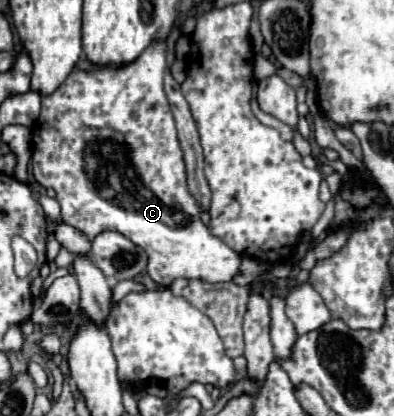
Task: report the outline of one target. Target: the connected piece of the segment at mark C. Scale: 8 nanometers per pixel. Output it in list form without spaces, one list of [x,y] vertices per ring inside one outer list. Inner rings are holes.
[[[154,41],[136,61],[126,63],[122,67],[102,67],[102,69],[94,69],[92,73],[74,69],[68,75],[68,79],[62,83],[62,87],[58,87],[58,91],[54,91],[52,95],[46,95],[42,99],[42,113],[34,125],[36,129],[32,129],[32,173],[34,173],[34,179],[42,187],[52,187],[56,191],[56,201],[60,203],[64,221],[68,225],[80,229],[88,239],[94,239],[102,231],[118,231],[118,233],[126,235],[132,243],[140,245],[148,253],[148,275],[156,283],[168,287],[178,277],[202,279],[208,283],[232,281],[232,277],[238,273],[240,255],[236,251],[232,251],[230,247],[226,247],[218,237],[208,233],[206,225],[200,219],[200,209],[194,203],[194,197],[186,191],[186,169],[182,163],[182,149],[178,147],[174,117],[170,113],[170,105],[166,101],[166,95],[164,95],[164,75],[166,75],[166,67],[168,67],[166,55],[168,55],[166,41]]]

